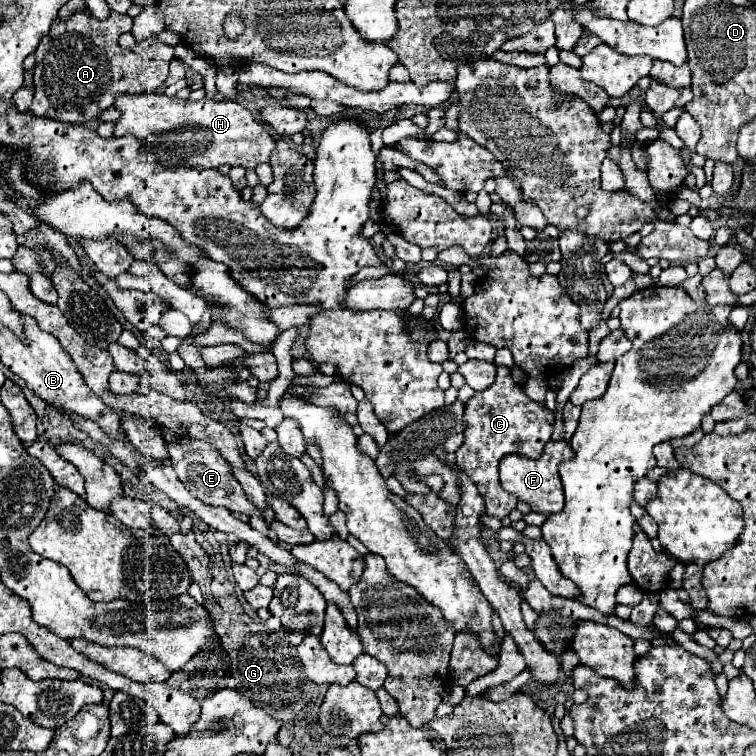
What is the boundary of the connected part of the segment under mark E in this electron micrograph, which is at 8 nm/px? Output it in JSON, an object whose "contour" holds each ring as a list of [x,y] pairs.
{"contour":[[[177,434],[177,436],[195,448],[192,452],[189,452],[189,450],[181,450],[181,448],[169,448],[169,456],[171,456],[171,462],[173,462],[175,474],[185,484],[185,488],[195,498],[199,498],[201,502],[205,502],[209,506],[223,506],[223,508],[227,508],[231,512],[239,512],[239,514],[253,516],[253,502],[245,496],[241,484],[233,476],[233,468],[219,454],[219,450],[204,441],[192,442],[183,435]]]}

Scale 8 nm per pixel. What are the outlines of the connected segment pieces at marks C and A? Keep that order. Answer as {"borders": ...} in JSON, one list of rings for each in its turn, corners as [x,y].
{"borders":[[[[499,366],[495,384],[487,390],[475,392],[467,400],[465,408],[467,430],[463,446],[455,452],[457,468],[461,468],[477,486],[481,498],[485,500],[487,514],[503,520],[515,508],[517,498],[501,488],[499,481],[499,460],[507,454],[521,454],[525,458],[539,458],[543,446],[553,434],[553,412],[537,402],[533,402],[519,384],[513,382],[509,368]]],[[[79,12],[69,20],[55,22],[53,30],[49,30],[35,50],[35,98],[29,112],[69,124],[85,124],[111,108],[117,94],[155,92],[169,76],[175,48],[155,38],[131,48],[119,46],[119,36],[131,30],[131,22],[133,18],[127,14],[115,12],[105,22]]]]}

